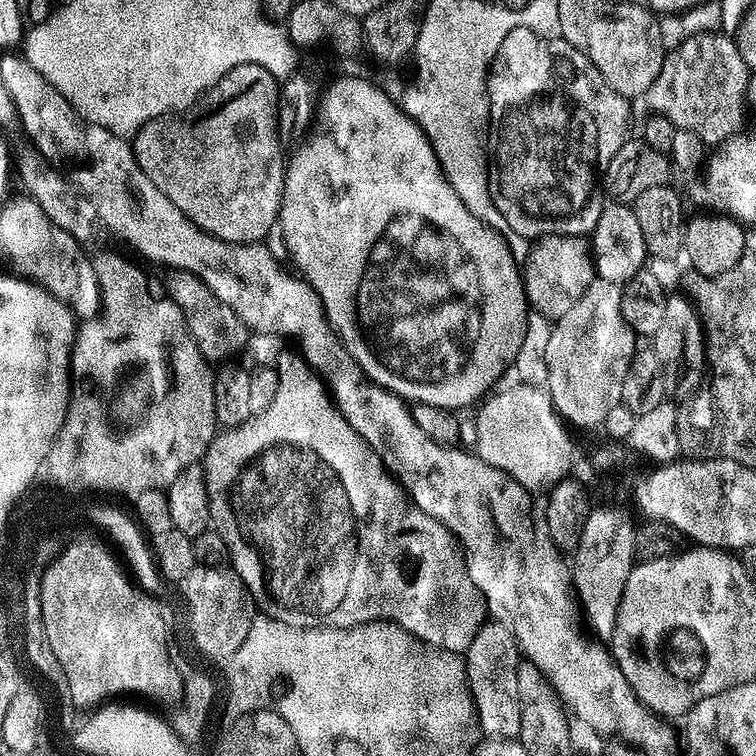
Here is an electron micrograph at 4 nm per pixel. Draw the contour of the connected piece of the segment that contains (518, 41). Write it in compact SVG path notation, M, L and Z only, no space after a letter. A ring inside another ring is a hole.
M515 28L502 38L502 46L498 50L495 59L492 60L492 67L488 74L488 122L490 125L490 135L487 147L490 149L490 163L488 165L488 189L492 205L506 218L506 223L510 225L510 230L514 234L522 234L529 242L535 242L542 236L588 236L598 226L598 218L602 207L601 201L595 200L596 188L601 187L602 173L607 168L610 158L618 154L618 150L629 139L628 132L628 104L629 101L622 94L615 92L598 74L594 62L586 58L574 46L570 46L564 41L545 40L534 30L529 28Z

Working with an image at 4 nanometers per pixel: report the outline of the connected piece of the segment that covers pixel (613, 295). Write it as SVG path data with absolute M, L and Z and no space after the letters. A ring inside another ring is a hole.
M599 278L590 282L586 294L560 320L555 321L546 346L548 382L546 389L552 396L553 405L561 417L573 429L596 428L603 425L606 414L618 406L622 398L622 382L626 382L626 370L630 370L632 355L638 347L638 337L632 327L622 318L621 285Z

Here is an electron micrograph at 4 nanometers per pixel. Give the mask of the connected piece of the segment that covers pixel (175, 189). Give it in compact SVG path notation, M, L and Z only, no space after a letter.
M257 64L236 66L234 70L227 72L215 87L205 92L192 107L167 118L152 120L131 137L132 153L138 166L142 166L142 174L146 174L146 178L150 178L150 182L154 182L154 186L158 186L158 190L162 190L162 194L166 194L166 198L170 198L170 202L174 202L174 206L178 206L178 210L182 210L182 214L186 214L186 218L190 218L190 222L194 222L194 226L206 230L206 234L210 234L214 238L222 238L222 242L258 244L267 241L269 239L267 236L271 234L272 228L274 232L277 227L280 219L280 207L284 201L284 169L286 167L286 152L284 156L284 148L280 145L280 131L282 131L280 88L282 88L281 81L277 80L274 74L270 74L270 70L262 70L262 66Z

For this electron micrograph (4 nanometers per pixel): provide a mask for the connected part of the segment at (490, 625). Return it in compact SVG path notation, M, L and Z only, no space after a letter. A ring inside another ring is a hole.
M500 618L485 619L463 657L468 689L476 707L481 733L485 737L517 739L522 726L522 706L518 702L518 666L522 657L511 626Z

